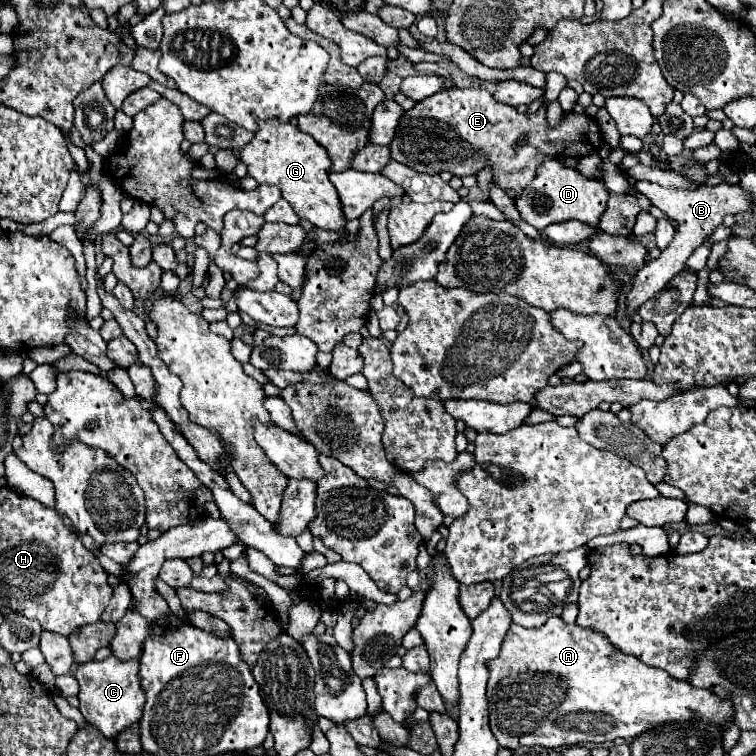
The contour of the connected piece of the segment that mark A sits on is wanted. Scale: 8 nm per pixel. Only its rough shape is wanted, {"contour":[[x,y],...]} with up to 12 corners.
{"contour":[[550,616],[488,662],[502,748],[726,730],[734,704]]}

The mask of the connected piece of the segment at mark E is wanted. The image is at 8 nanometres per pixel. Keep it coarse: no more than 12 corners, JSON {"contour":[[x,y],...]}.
{"contour":[[450,88],[400,118],[392,160],[492,180],[512,198],[544,158],[604,144],[596,118],[520,114]]}

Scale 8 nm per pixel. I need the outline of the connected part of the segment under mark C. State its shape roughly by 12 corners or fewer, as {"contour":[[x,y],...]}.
{"contour":[[138,660],[76,670],[80,712],[106,738],[140,720]]}

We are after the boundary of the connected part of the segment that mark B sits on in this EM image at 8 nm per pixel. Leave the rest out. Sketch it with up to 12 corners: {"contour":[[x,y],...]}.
{"contour":[[724,182],[698,190],[634,186],[678,220],[676,236],[628,294],[628,316],[682,268],[692,250],[752,194]]}

